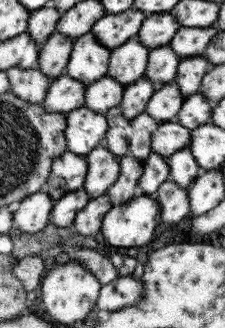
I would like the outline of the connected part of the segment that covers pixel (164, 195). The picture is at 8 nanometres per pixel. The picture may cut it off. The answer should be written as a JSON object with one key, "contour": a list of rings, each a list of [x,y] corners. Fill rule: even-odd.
{"contour":[[[165,180],[159,185],[155,198],[159,204],[159,222],[177,224],[181,218],[187,217],[189,212],[187,189],[179,188],[171,180]]]}

